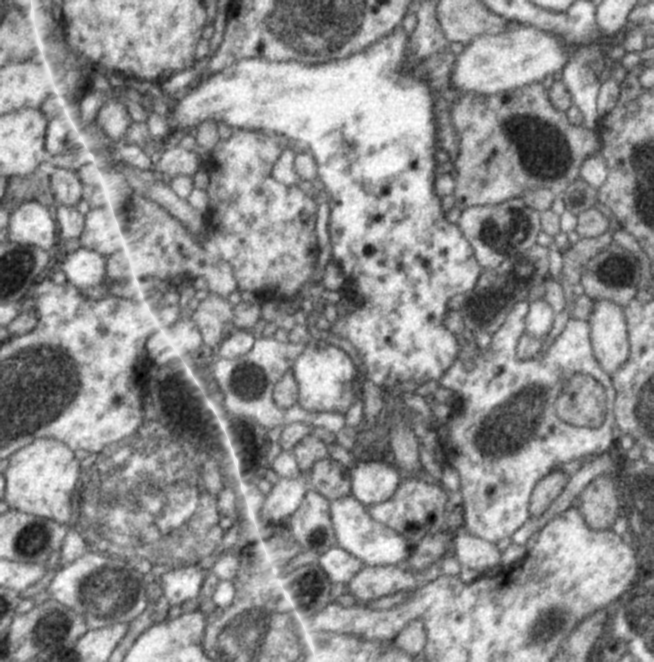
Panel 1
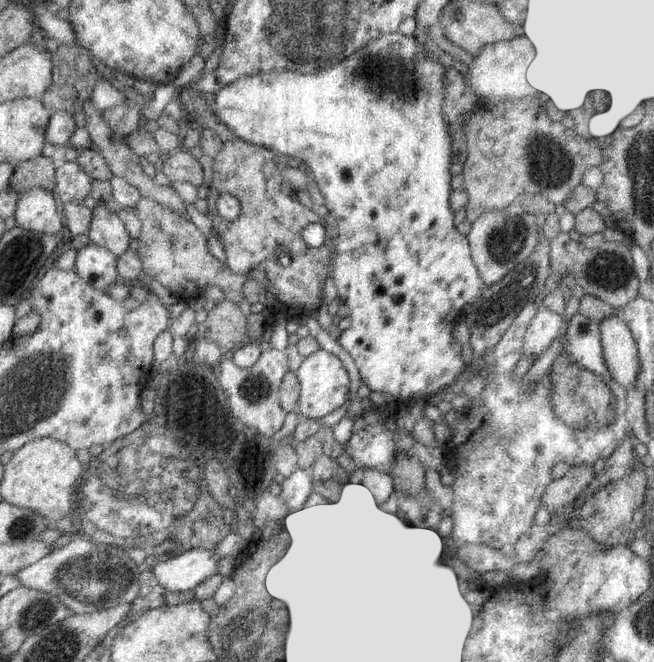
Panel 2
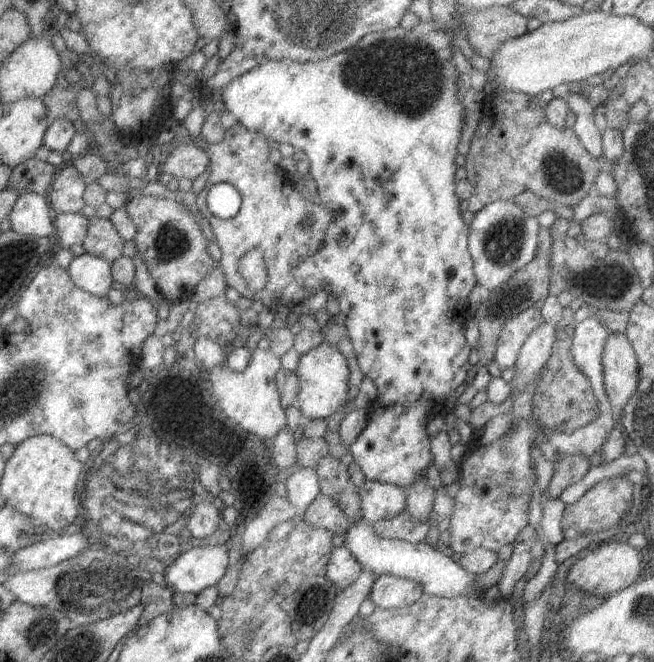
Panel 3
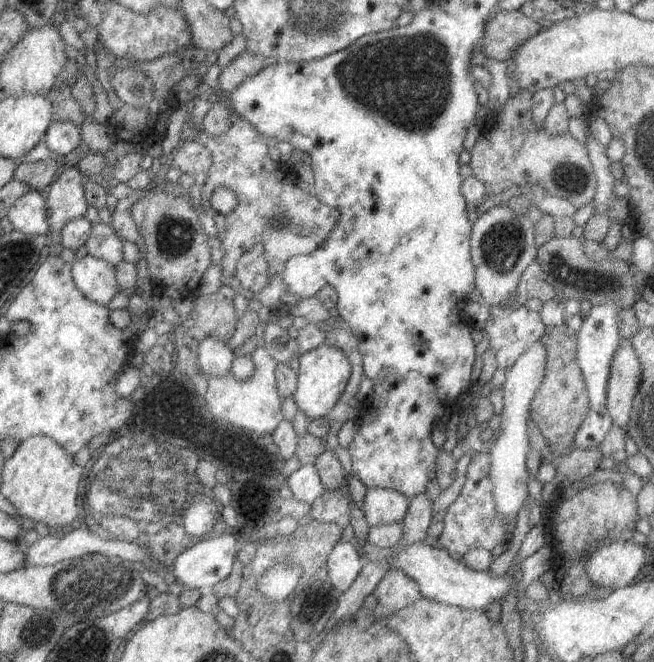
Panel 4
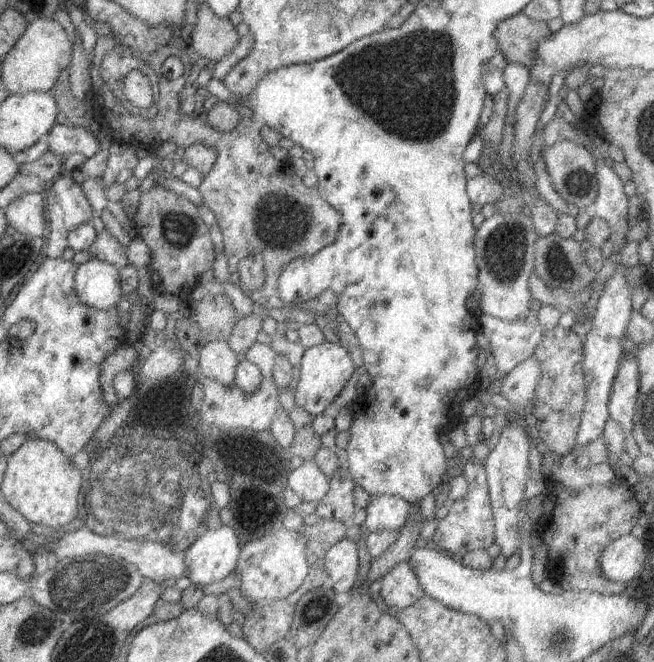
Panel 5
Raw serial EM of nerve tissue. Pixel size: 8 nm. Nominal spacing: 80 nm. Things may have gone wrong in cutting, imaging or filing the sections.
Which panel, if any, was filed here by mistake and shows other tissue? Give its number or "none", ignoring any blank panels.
none

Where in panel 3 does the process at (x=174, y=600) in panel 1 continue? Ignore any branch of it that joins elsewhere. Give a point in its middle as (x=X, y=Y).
(x=194, y=572)

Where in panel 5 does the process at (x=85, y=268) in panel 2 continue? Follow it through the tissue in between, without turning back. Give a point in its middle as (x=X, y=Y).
(x=99, y=285)

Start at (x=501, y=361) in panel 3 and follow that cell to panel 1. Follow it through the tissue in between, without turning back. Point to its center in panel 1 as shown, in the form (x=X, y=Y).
(x=503, y=435)

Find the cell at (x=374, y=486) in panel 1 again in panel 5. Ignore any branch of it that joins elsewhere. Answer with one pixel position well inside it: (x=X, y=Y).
(x=387, y=512)

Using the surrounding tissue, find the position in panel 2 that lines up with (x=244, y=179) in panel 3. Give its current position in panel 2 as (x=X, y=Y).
(x=247, y=187)

